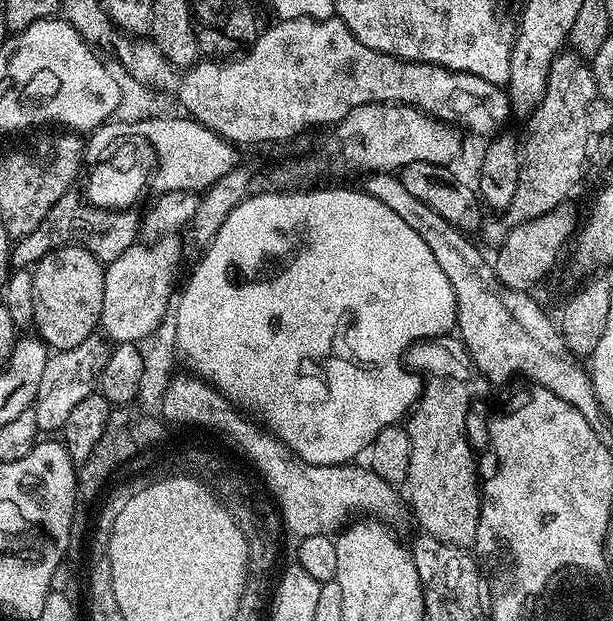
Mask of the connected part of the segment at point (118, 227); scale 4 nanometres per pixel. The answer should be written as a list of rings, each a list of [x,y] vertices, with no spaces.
[[[71,189],[69,191],[66,191],[64,193],[64,197],[60,197],[60,201],[56,201],[56,205],[52,205],[52,209],[48,209],[48,217],[44,217],[44,221],[40,221],[40,225],[36,225],[36,229],[34,232],[31,233],[31,235],[23,235],[21,236],[20,243],[22,243],[22,251],[26,255],[34,255],[33,257],[41,257],[46,254],[48,250],[48,244],[46,244],[46,235],[50,235],[50,244],[49,246],[51,248],[56,247],[68,247],[74,244],[77,244],[77,246],[83,247],[84,249],[88,249],[88,253],[92,253],[95,255],[99,261],[103,265],[107,263],[111,263],[112,261],[116,261],[116,257],[120,257],[120,253],[124,253],[124,249],[128,249],[129,247],[134,246],[135,243],[139,242],[140,239],[140,215],[137,214],[137,210],[134,209],[127,209],[124,211],[105,211],[104,209],[100,209],[99,207],[93,207],[90,205],[90,203],[83,201],[80,198],[78,200],[77,190]]]

